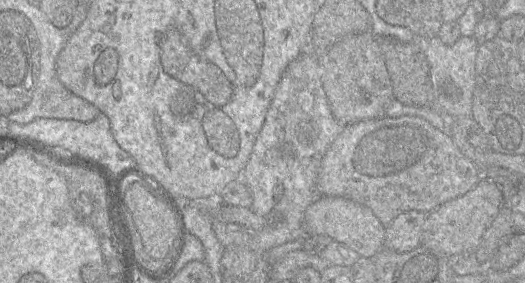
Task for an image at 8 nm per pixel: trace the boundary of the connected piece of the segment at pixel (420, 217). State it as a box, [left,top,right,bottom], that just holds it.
[384,210,427,253]

